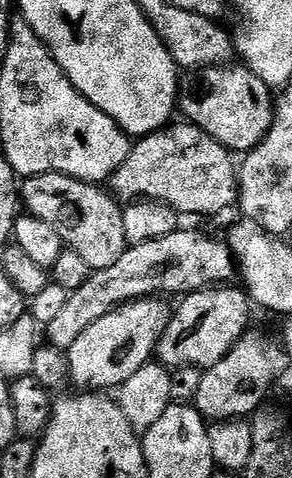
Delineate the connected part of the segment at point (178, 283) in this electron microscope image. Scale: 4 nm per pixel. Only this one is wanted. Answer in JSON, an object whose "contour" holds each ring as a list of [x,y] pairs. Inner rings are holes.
{"contour":[[[181,227],[170,235],[162,235],[162,239],[150,239],[137,245],[129,244],[128,250],[122,255],[122,259],[118,259],[118,263],[113,263],[105,269],[95,270],[92,277],[86,279],[86,283],[82,283],[82,287],[78,287],[78,291],[69,293],[66,304],[60,308],[58,315],[54,315],[54,319],[50,319],[50,323],[46,326],[47,344],[67,351],[74,343],[74,339],[78,339],[78,335],[82,335],[82,331],[86,331],[86,327],[90,327],[90,323],[98,323],[98,319],[110,315],[110,311],[114,311],[127,301],[140,301],[143,297],[168,295],[164,293],[187,295],[197,293],[199,289],[224,287],[231,282],[228,280],[232,276],[237,276],[237,273],[238,262],[233,257],[232,250],[228,248],[227,240],[220,238],[219,241],[216,237],[195,233],[188,227]]]}

